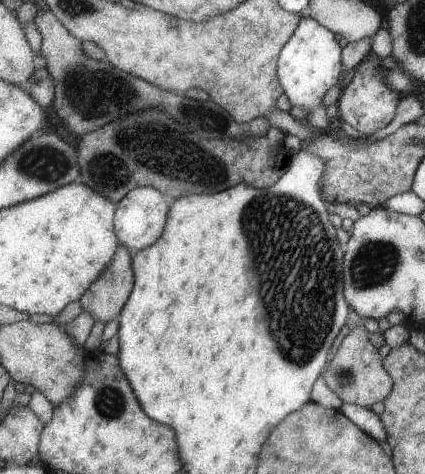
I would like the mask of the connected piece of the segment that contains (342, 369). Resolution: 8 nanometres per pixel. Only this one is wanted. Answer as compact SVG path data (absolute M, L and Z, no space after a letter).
M361 326L354 327L343 339L322 377L343 403L371 408L378 400L384 400L393 392L393 379L384 370L378 350L372 346L368 332Z

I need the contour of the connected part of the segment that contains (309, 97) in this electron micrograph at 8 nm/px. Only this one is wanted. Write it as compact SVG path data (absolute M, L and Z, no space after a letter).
M306 15L297 26L296 32L286 41L277 62L277 74L280 76L282 88L292 106L302 106L310 110L306 122L318 133L322 126L328 124L324 96L340 78L340 44L336 36L317 19Z

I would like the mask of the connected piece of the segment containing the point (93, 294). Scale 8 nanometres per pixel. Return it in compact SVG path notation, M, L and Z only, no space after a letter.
M120 245L113 265L90 287L80 301L84 310L92 313L97 321L105 324L122 314L136 284L133 258L127 246Z

